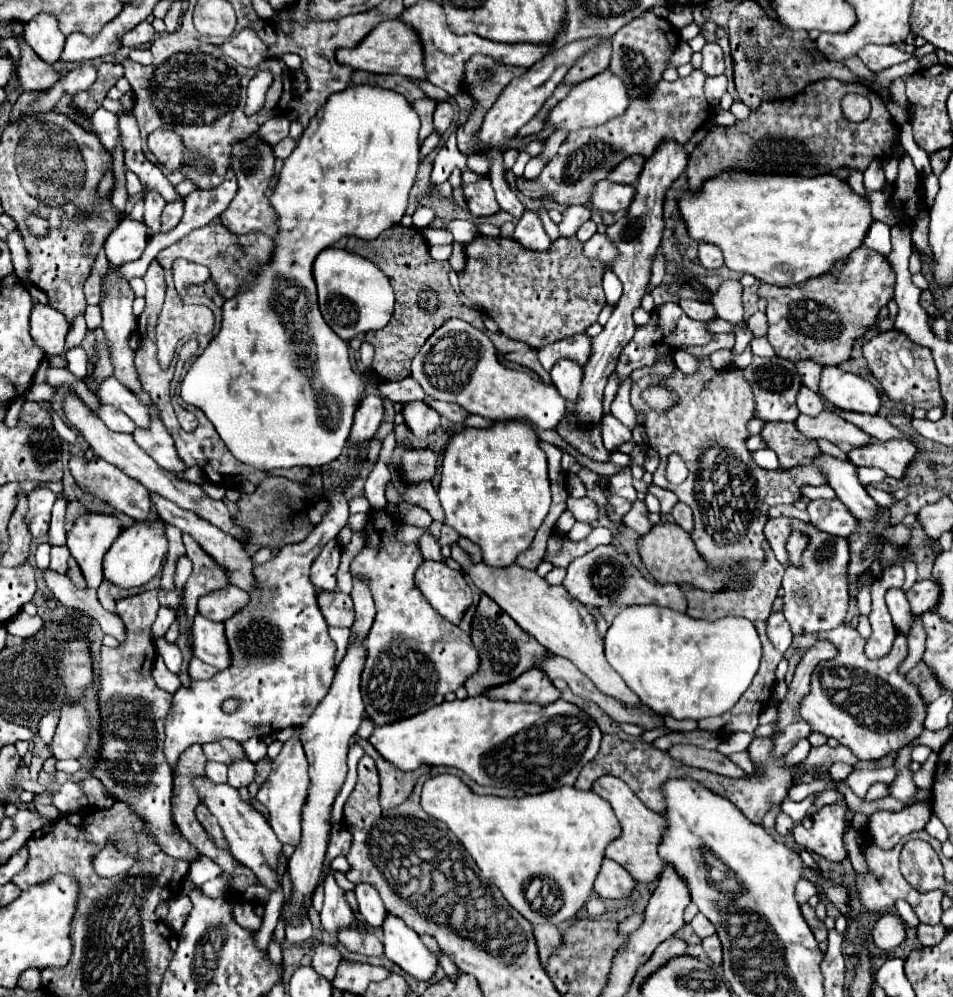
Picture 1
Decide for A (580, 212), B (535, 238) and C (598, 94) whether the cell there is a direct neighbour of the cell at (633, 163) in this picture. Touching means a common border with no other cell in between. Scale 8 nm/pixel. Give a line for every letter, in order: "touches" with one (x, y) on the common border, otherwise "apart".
A: apart
B: apart
C: apart

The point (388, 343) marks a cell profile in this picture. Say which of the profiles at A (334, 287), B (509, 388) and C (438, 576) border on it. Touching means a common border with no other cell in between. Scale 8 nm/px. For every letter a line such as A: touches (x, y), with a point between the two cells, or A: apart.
A: touches (387, 279)
B: touches (431, 335)
C: apart

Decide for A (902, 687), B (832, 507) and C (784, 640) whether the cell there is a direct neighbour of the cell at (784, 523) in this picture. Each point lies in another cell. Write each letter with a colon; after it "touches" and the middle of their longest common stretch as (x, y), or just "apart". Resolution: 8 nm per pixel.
A: touches (818, 631)
B: touches (827, 532)
C: touches (788, 624)

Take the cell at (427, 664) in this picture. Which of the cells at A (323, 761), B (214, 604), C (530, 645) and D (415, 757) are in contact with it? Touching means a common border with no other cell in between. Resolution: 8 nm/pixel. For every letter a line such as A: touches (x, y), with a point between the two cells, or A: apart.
A: touches (359, 679)
B: apart
C: touches (479, 659)
D: touches (410, 717)

